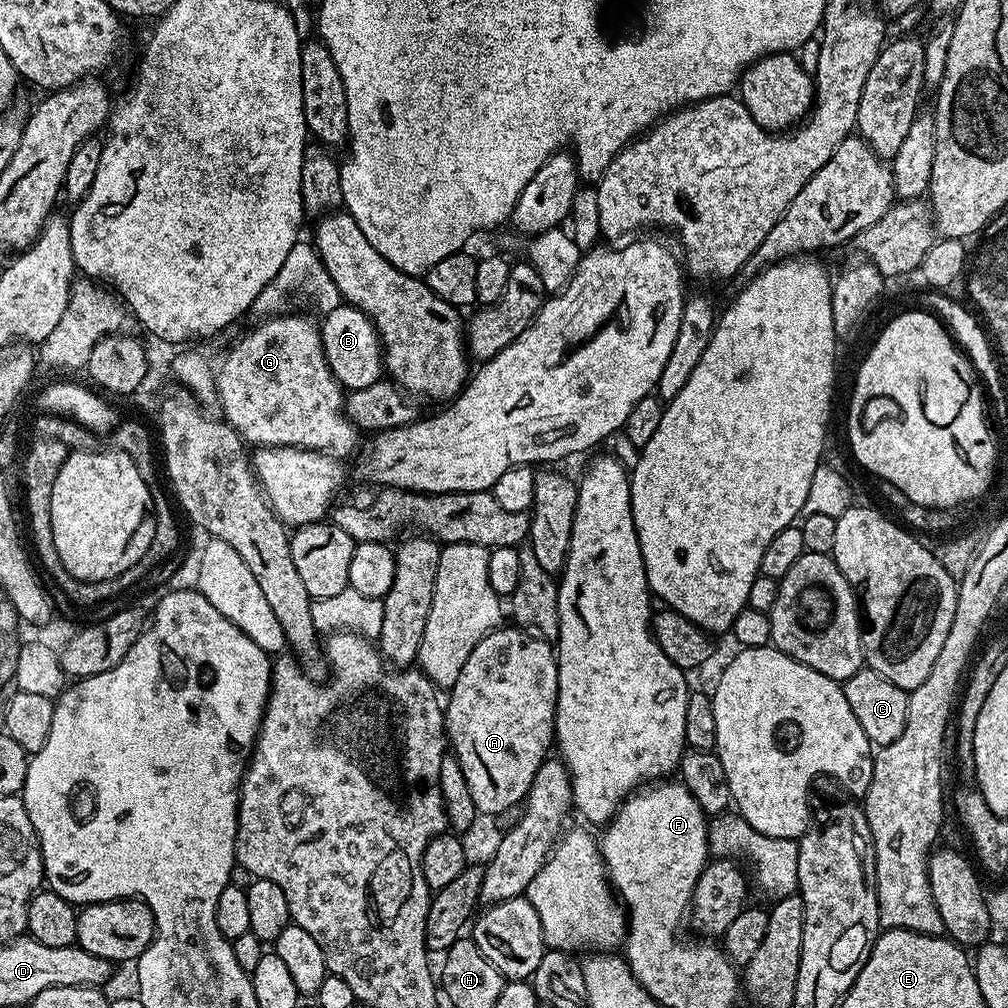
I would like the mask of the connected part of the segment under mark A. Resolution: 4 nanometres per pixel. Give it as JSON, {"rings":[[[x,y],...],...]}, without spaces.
{"rings":[[[501,626],[486,634],[486,638],[470,650],[470,658],[466,658],[466,666],[462,666],[462,674],[458,674],[458,682],[454,682],[443,705],[444,734],[451,755],[458,758],[462,774],[466,776],[466,786],[470,786],[470,798],[474,798],[477,813],[504,812],[527,796],[534,774],[549,755],[548,747],[551,749],[554,744],[557,694],[558,666],[549,641],[522,628]]]}

